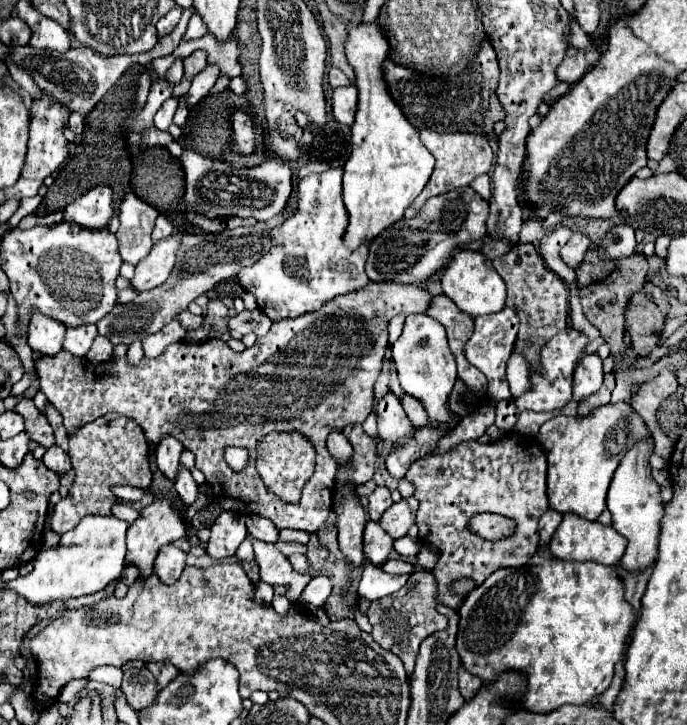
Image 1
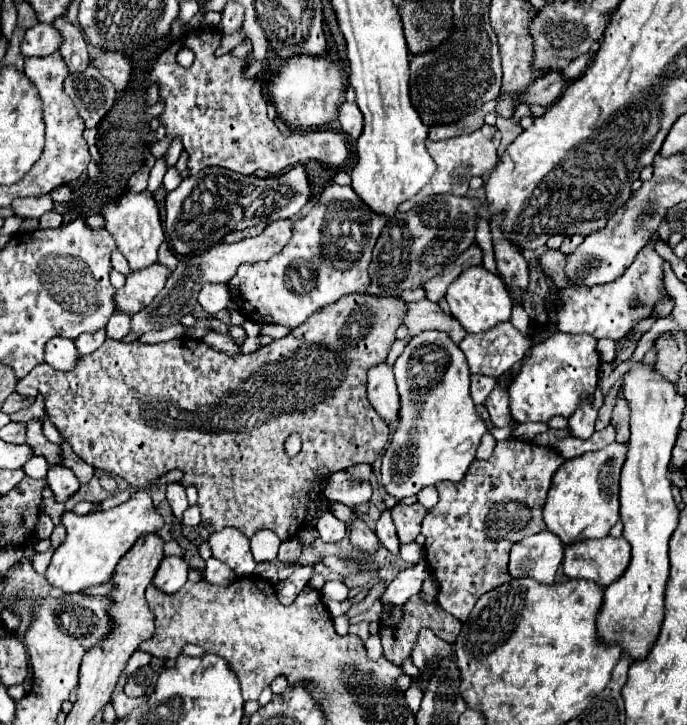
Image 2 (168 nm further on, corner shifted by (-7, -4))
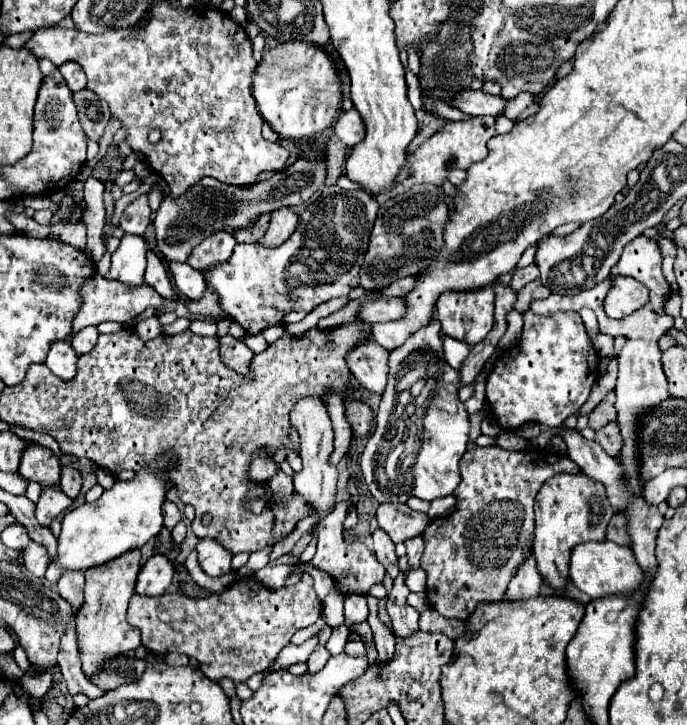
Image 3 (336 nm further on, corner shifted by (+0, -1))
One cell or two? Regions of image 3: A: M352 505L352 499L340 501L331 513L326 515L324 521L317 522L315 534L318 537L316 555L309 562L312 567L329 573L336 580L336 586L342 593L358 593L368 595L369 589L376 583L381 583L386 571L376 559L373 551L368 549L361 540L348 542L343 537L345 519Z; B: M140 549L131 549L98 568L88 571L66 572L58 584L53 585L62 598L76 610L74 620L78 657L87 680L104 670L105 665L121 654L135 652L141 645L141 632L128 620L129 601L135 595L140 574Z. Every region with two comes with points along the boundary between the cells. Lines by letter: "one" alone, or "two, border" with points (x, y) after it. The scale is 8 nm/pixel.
A: one
B: two, border (85, 572), (82, 589), (83, 600), (76, 611)

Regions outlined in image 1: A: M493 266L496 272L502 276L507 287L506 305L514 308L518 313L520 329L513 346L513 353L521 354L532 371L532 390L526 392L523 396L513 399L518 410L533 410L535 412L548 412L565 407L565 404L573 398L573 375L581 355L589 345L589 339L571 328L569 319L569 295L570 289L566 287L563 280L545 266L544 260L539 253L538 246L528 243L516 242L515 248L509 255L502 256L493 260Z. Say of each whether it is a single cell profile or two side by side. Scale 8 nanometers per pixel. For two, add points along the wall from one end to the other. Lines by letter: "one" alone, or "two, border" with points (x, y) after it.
A: two, border (570, 329), (559, 331), (541, 348), (539, 352), (540, 367), (537, 370), (531, 369)

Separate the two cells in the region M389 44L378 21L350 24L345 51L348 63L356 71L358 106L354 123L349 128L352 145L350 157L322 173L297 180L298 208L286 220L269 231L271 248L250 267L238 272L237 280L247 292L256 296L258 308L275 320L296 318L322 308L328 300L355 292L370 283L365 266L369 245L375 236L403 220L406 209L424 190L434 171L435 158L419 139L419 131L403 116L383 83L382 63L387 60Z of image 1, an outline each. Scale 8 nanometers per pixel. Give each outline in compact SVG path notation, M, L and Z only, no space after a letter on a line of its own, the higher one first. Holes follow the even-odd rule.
M378 21L350 24L345 51L348 63L356 71L355 87L358 89L358 106L354 123L349 128L352 152L345 163L342 163L344 167L343 201L349 219L342 240L343 244L352 250L357 250L362 245L370 245L375 236L381 235L386 228L403 220L406 209L424 190L435 167L435 158L430 151L427 151L427 148L423 147L418 129L414 128L403 116L402 110L397 108L397 104L387 92L387 87L384 86L381 67L382 63L387 60L388 49L386 35L383 35Z
M341 163L322 173L313 173L298 179L298 208L291 216L286 216L286 220L280 226L269 231L270 251L255 264L238 272L237 280L241 286L256 296L258 308L273 321L315 312L328 300L361 290L371 281L365 271L369 245L362 245L357 250L352 250L343 244L342 236L349 220L343 201L343 174L344 167Z

